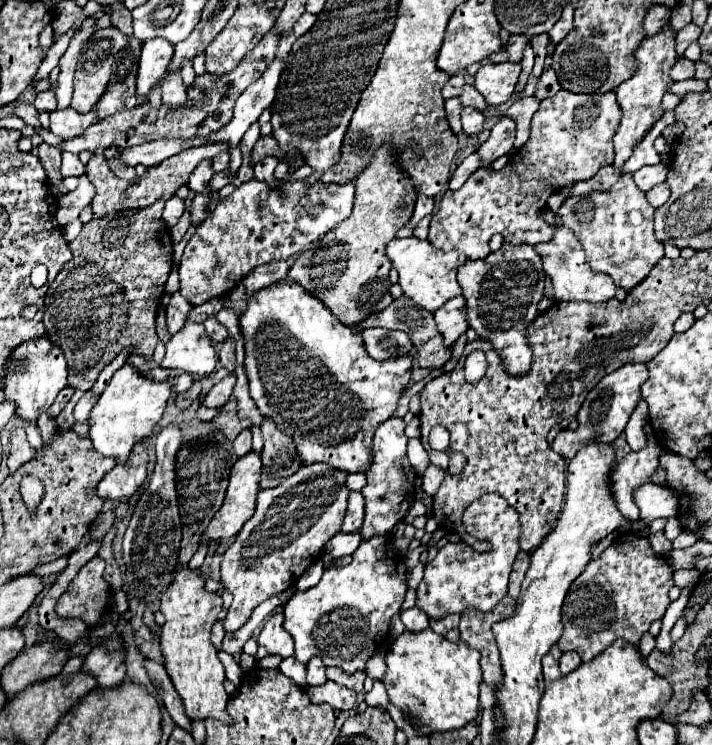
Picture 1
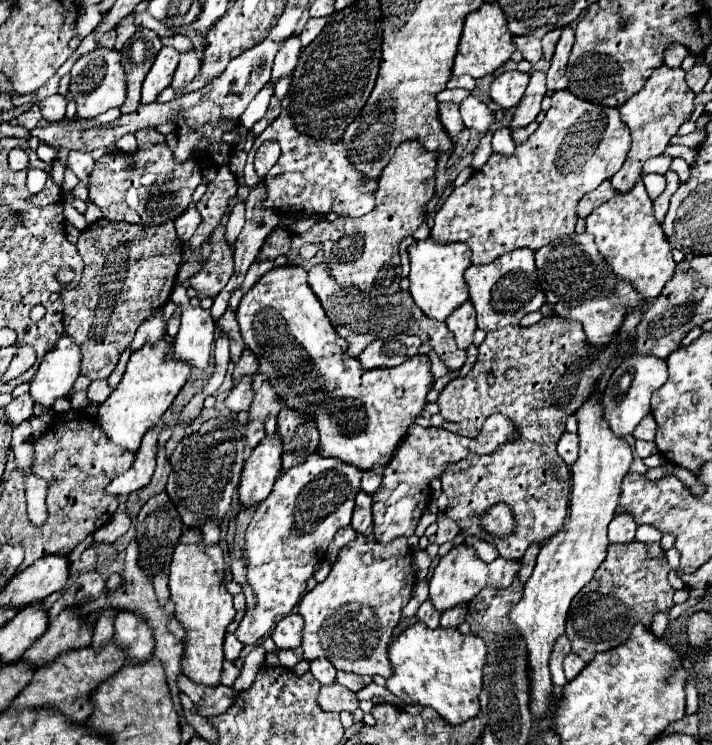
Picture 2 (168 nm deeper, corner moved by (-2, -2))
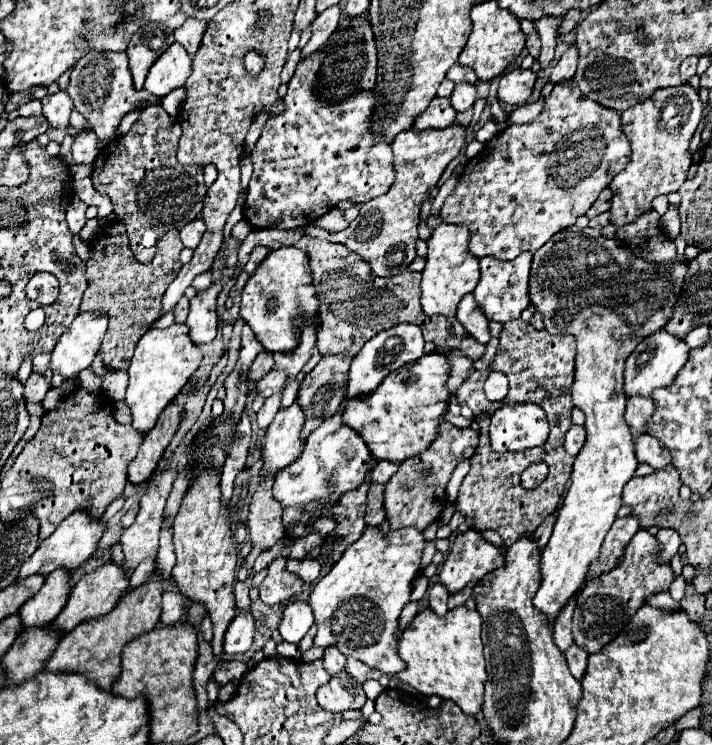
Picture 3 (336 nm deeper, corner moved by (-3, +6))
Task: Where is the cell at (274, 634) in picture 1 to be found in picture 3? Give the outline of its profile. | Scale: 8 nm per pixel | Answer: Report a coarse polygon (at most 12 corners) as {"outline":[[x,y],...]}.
{"outline":[[303,600],[283,610],[279,634],[297,644],[311,626],[313,612]]}

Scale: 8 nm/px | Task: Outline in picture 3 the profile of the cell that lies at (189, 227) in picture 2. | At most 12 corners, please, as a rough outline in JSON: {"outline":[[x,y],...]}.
{"outline":[[195,218],[181,228],[181,242],[195,248],[203,236],[203,220]]}

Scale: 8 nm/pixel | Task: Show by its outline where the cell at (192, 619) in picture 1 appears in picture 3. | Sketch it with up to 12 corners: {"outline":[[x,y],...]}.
{"outline":[[217,472],[187,490],[171,576],[213,622],[223,654],[239,610],[237,548]]}

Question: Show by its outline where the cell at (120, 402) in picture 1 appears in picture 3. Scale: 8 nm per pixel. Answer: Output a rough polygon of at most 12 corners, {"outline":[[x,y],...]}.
{"outline":[[185,324],[147,330],[125,404],[147,434],[203,352]]}

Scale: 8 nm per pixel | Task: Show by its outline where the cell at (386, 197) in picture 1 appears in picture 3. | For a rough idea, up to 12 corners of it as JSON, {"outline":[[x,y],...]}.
{"outline":[[465,128],[401,132],[395,182],[341,242],[391,278],[415,258],[421,202],[465,144]]}

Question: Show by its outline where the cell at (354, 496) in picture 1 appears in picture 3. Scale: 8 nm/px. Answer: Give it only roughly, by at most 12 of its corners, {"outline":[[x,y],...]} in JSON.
{"outline":[[369,486],[365,522],[377,526],[385,520],[383,486]]}

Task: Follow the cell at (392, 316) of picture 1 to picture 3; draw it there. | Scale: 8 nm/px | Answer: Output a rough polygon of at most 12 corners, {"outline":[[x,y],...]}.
{"outline":[[309,240],[321,356],[357,354],[381,330],[477,360],[457,318],[427,316],[419,272],[373,278],[343,244]]}

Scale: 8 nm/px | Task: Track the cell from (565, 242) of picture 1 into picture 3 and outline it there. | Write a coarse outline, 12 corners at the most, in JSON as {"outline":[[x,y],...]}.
{"outline":[[571,226],[531,302],[577,338],[575,456],[533,606],[553,624],[637,456],[623,364],[667,324],[685,260],[647,264]]}

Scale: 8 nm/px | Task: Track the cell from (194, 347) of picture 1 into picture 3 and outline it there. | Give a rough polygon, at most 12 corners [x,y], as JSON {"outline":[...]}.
{"outline":[[221,282],[191,298],[189,338],[207,344],[217,334]]}

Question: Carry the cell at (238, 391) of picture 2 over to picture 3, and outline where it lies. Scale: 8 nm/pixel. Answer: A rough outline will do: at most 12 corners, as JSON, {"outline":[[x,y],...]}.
{"outline":[[271,370],[255,382],[257,396],[281,392],[283,372]]}

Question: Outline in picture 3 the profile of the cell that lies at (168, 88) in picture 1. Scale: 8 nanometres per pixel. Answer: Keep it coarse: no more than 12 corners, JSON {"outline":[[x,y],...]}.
{"outline":[[187,20],[175,40],[195,56],[205,34],[205,22]]}

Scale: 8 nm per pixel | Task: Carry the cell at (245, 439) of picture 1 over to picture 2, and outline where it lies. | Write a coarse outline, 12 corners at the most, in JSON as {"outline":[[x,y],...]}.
{"outline":[[252,420],[246,442],[254,448],[264,438],[264,420]]}

